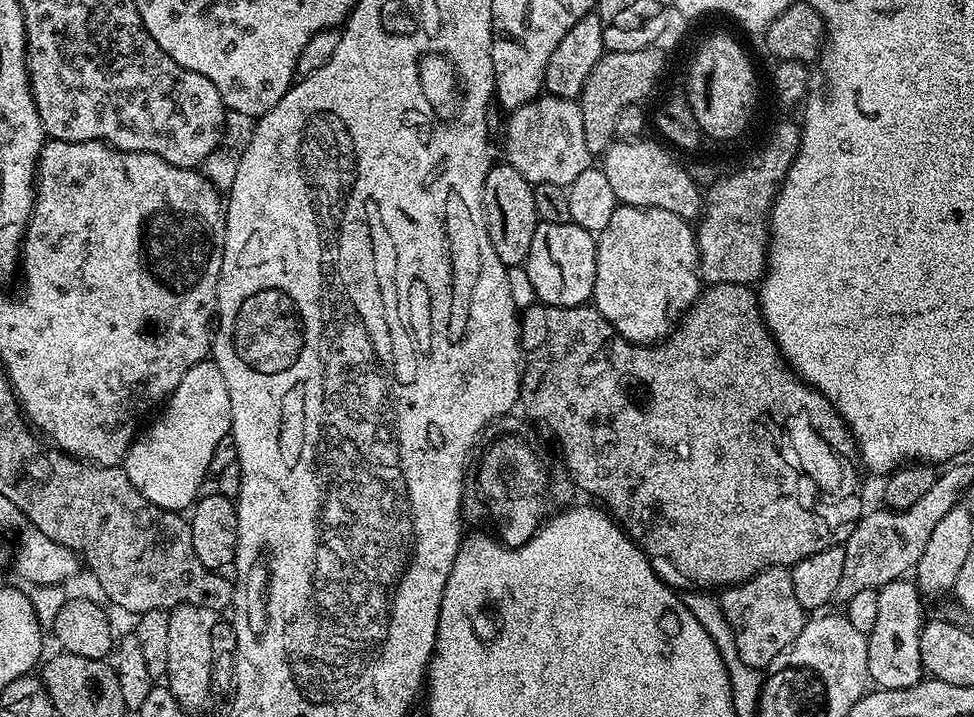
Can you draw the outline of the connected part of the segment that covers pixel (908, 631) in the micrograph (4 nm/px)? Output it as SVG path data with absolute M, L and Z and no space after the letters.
M901 578L878 589L878 618L874 630L866 633L868 638L868 678L877 689L905 688L914 686L925 675L924 663L920 657L920 630L924 627L926 613L919 591L914 590L907 579Z

